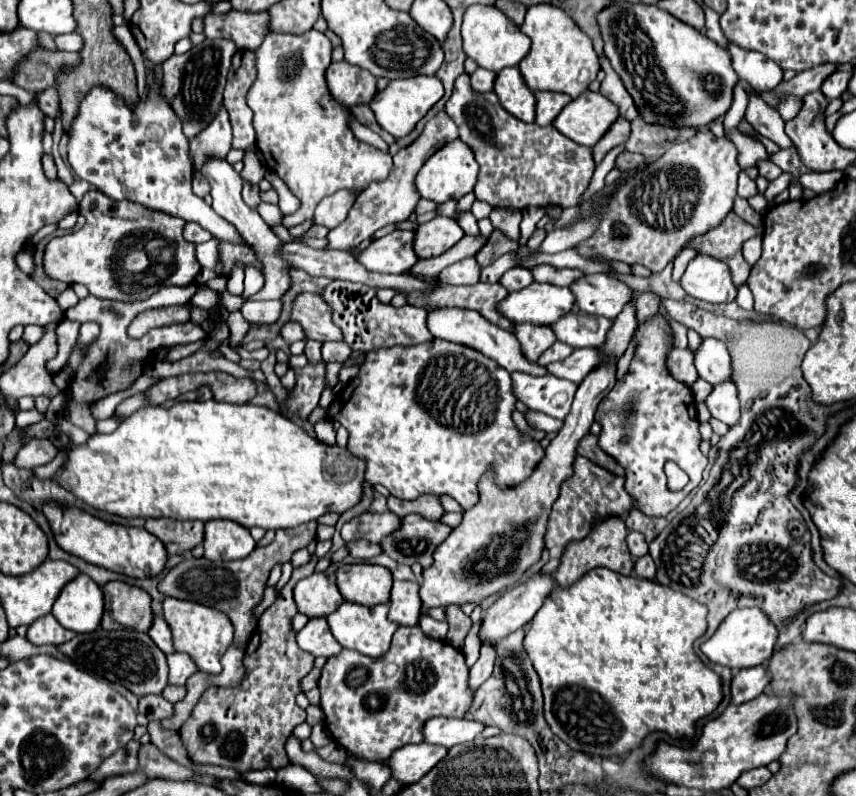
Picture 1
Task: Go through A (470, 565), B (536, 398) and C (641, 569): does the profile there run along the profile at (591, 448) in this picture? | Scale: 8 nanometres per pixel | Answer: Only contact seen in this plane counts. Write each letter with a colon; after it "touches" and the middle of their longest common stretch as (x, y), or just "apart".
A: touches (579, 442)
B: apart
C: apart

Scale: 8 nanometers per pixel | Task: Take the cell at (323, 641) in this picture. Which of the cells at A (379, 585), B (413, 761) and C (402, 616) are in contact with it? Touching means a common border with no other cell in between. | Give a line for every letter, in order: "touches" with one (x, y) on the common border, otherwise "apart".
A: apart
B: apart
C: apart

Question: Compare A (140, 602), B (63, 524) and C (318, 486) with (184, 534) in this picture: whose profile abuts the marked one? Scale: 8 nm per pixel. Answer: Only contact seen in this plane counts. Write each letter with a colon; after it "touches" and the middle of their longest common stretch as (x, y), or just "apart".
A: apart
B: touches (157, 539)
C: touches (176, 519)

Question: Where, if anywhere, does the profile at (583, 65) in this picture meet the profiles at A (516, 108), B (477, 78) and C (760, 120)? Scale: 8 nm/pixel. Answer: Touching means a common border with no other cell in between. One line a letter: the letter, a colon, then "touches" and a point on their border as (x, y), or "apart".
A: touches (523, 80)
B: apart
C: apart

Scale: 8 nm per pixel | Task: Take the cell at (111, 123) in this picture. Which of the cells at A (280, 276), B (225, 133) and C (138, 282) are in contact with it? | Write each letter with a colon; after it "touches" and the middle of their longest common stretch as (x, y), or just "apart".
A: touches (229, 223)
B: touches (190, 156)
C: touches (140, 203)

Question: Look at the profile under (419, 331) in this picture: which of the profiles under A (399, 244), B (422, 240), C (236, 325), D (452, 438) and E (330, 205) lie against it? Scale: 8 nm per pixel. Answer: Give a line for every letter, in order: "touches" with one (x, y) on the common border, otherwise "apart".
A: apart
B: apart
C: apart
D: touches (411, 345)
E: apart

